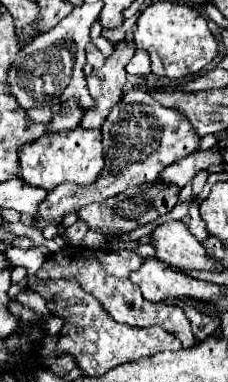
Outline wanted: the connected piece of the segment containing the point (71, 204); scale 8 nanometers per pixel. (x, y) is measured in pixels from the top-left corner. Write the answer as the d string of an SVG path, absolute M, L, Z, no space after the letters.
M121 99L121 103L111 109L101 127L101 135L105 155L105 171L101 179L97 179L93 187L69 187L69 183L61 183L61 187L49 191L47 199L41 201L37 215L33 217L33 227L45 229L49 225L59 223L67 213L77 213L89 203L99 203L109 197L115 197L117 193L133 185L153 183L167 165L193 153L199 143L193 125L181 113L165 109L159 103L139 105L127 99Z

